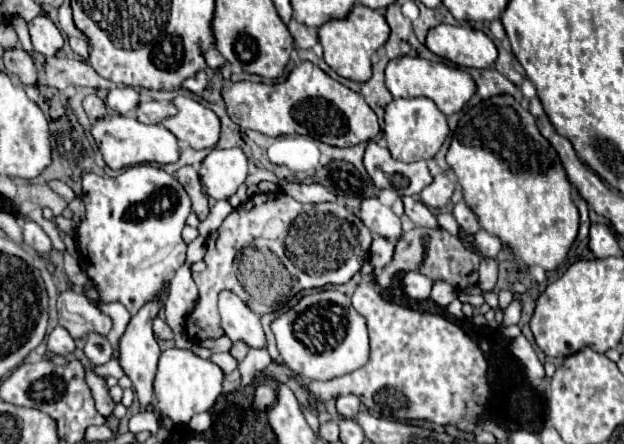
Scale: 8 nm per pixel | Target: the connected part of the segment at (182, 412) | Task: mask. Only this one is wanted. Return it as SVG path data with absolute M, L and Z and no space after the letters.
M170 348L162 352L158 360L158 372L154 380L156 408L164 412L174 422L174 426L188 424L196 412L206 412L212 408L216 398L222 394L222 380L224 372L212 360L200 358L192 350Z

